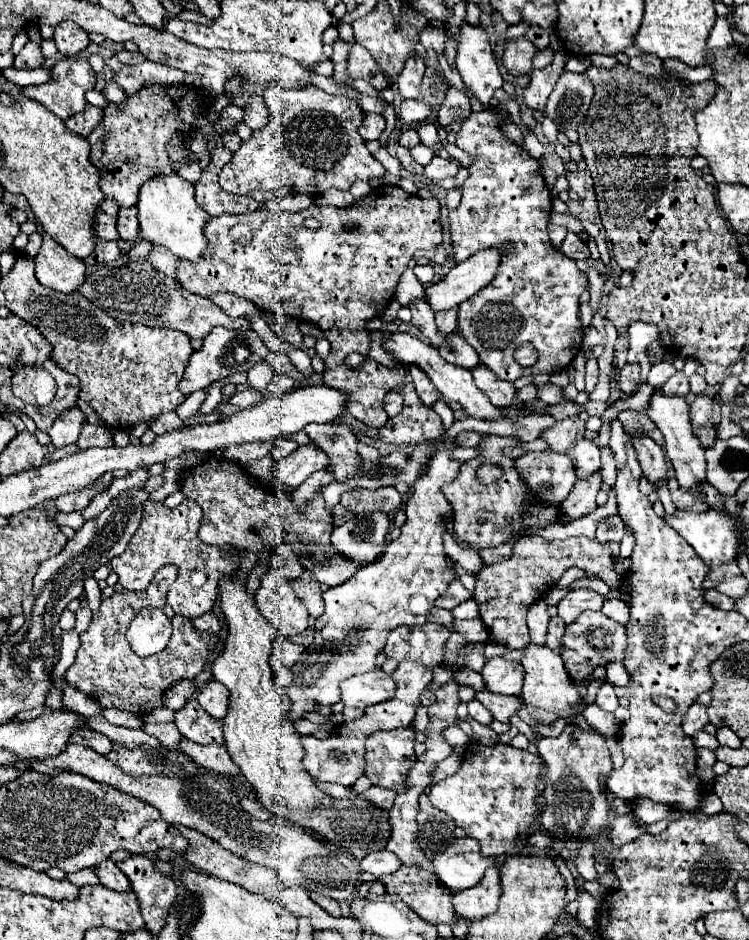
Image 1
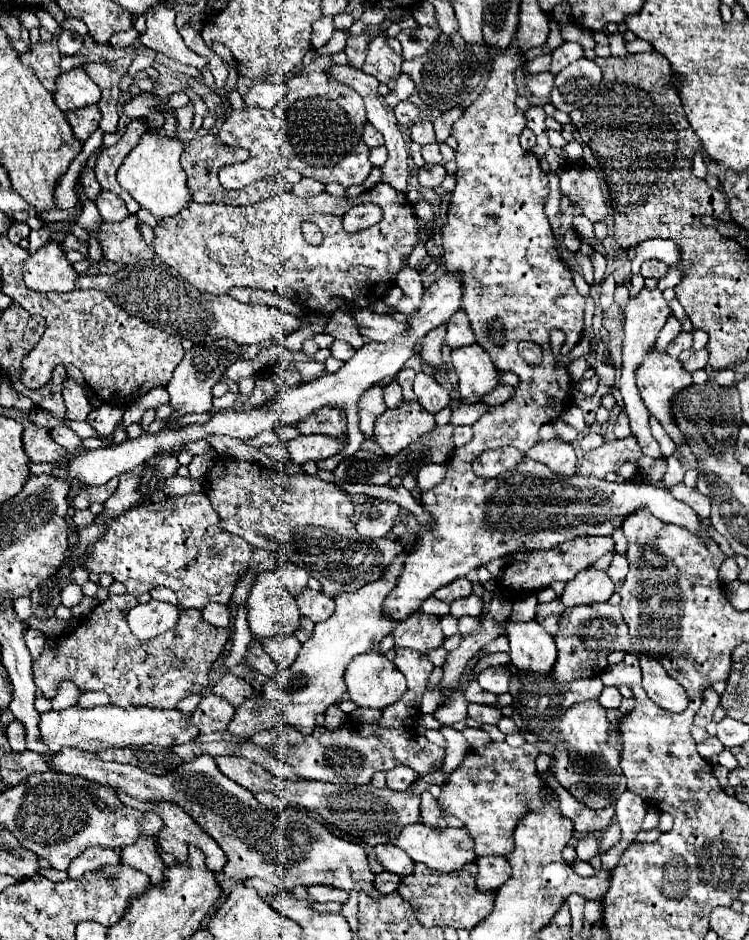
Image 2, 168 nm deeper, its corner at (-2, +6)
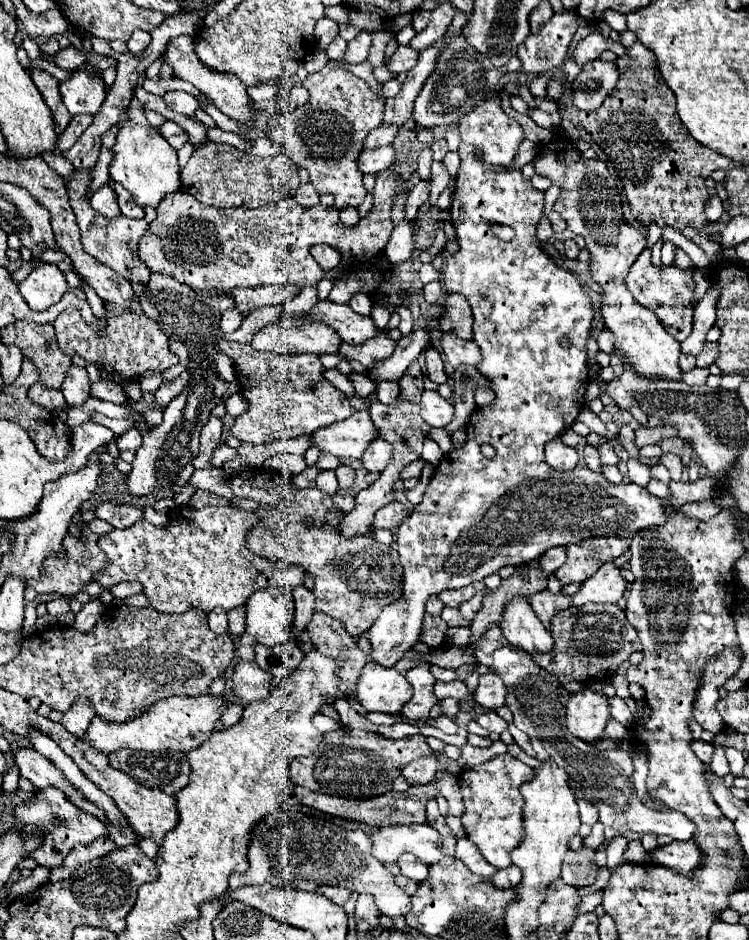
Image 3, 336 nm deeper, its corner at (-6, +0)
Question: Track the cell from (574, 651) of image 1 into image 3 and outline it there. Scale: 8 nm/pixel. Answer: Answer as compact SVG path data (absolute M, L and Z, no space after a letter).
M583 604L581 608L569 606L553 616L549 632L555 640L553 652L531 658L537 666L555 674L561 682L611 680L621 662L625 662L633 652L641 652L637 632L617 604Z

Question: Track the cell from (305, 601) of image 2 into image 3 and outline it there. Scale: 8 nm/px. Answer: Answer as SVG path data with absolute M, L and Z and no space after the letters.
M315 612L313 620L307 626L307 632L311 636L311 642L319 652L325 652L331 660L337 660L341 664L339 668L339 682L337 688L341 688L341 696L357 696L357 680L361 674L361 668L367 662L367 654L363 654L357 648L357 640L351 638L339 620L333 620L327 614Z

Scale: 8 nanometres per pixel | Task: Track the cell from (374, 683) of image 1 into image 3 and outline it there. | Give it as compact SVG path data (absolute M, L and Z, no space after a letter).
M367 662L357 682L357 698L369 712L397 714L411 700L413 688L395 668Z

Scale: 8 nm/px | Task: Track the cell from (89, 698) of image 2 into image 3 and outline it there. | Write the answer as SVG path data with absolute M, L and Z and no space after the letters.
M79 698L79 706L73 706L69 708L63 718L61 718L61 724L65 726L67 732L71 732L73 736L83 736L87 732L87 726L91 724L95 716L95 710L93 706L89 704L87 698Z

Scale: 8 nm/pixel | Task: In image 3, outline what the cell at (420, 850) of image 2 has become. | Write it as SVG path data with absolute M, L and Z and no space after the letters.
M429 824L373 828L367 834L373 842L373 856L381 862L397 862L405 852L415 854L425 864L435 864L443 858L439 832Z

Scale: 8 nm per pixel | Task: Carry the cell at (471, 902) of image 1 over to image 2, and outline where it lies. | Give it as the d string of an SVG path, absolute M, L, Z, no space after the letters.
M503 856L493 858L477 858L477 890L483 892L495 892L499 886L503 886L511 876L511 866Z

